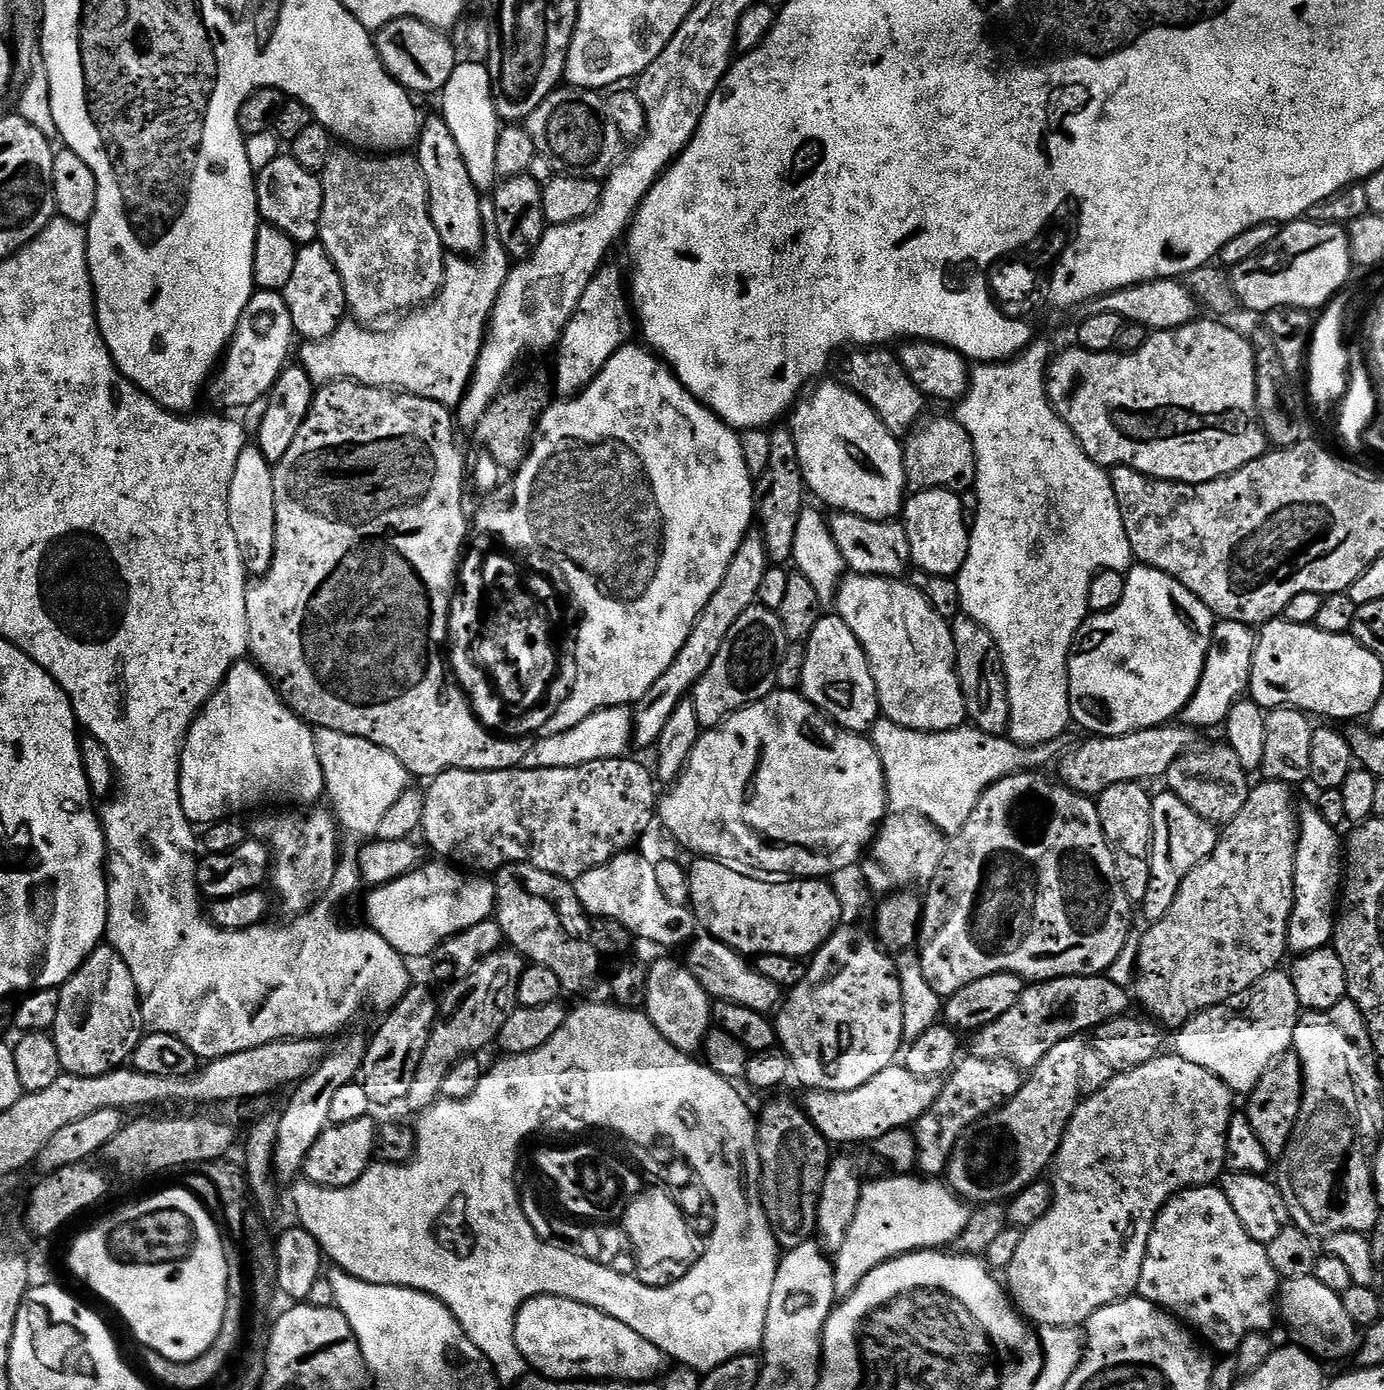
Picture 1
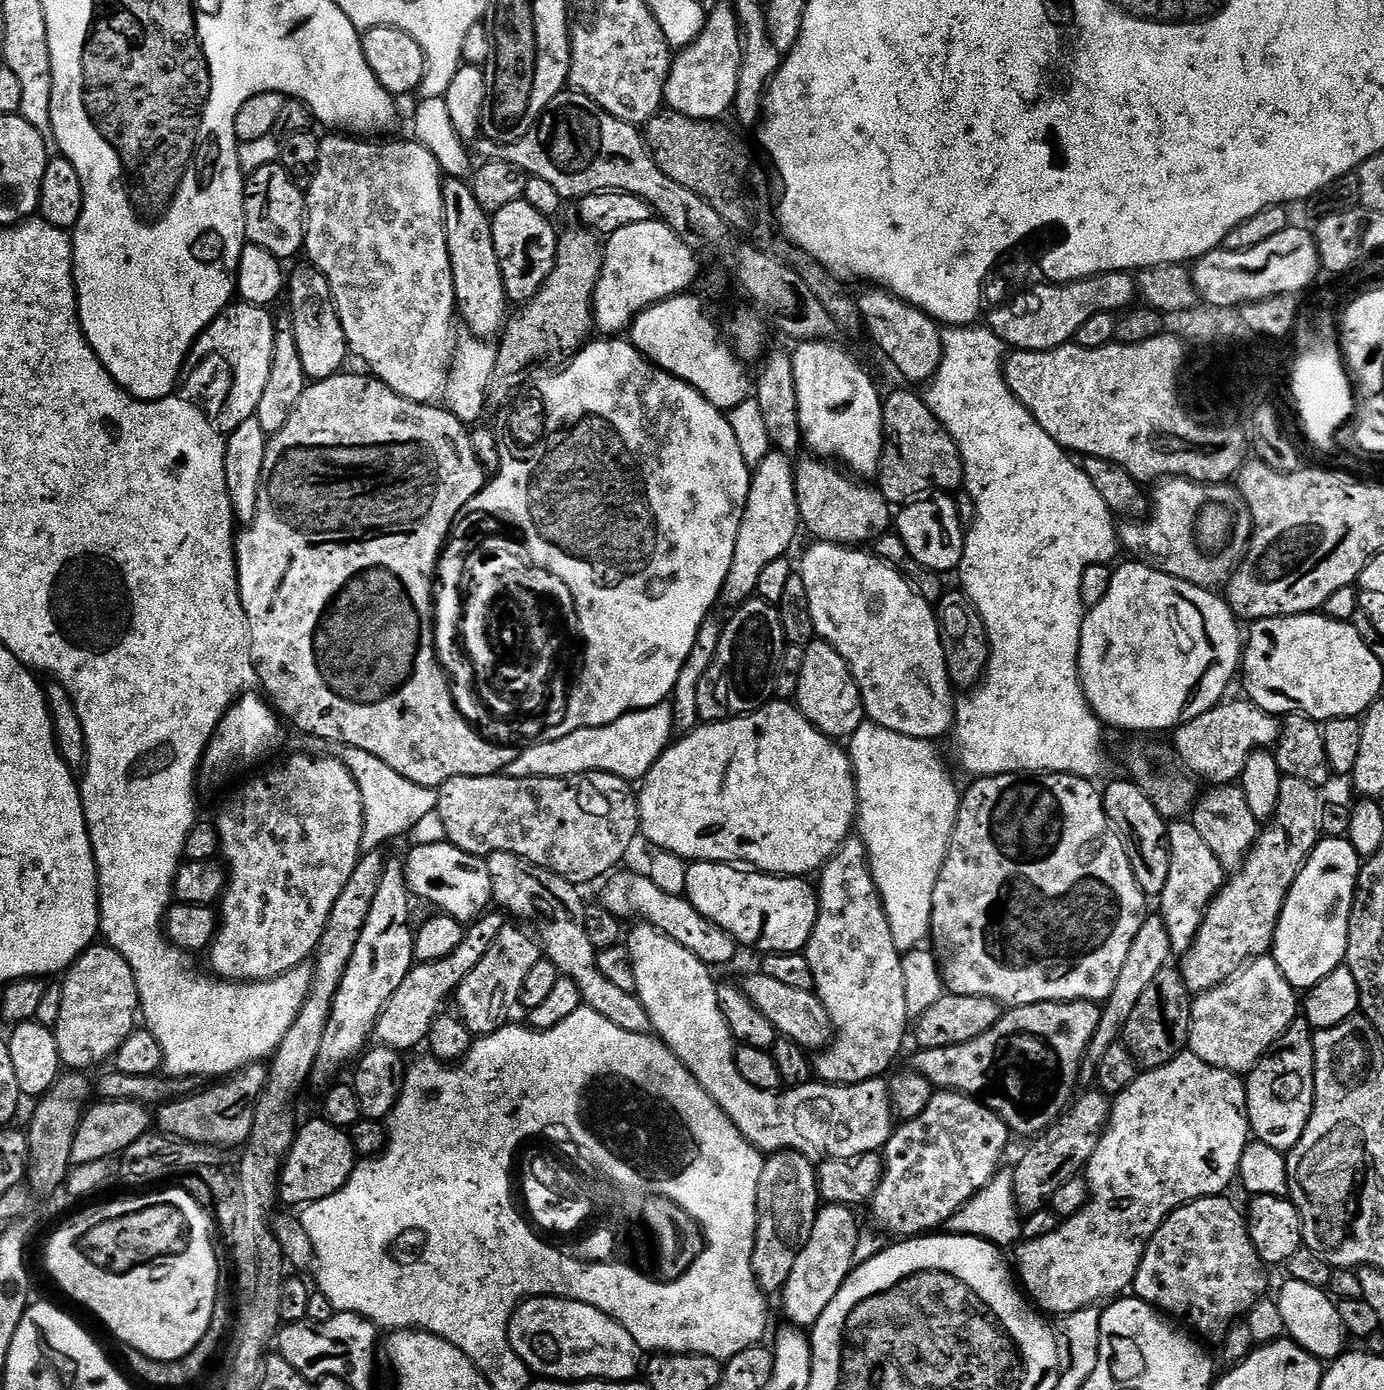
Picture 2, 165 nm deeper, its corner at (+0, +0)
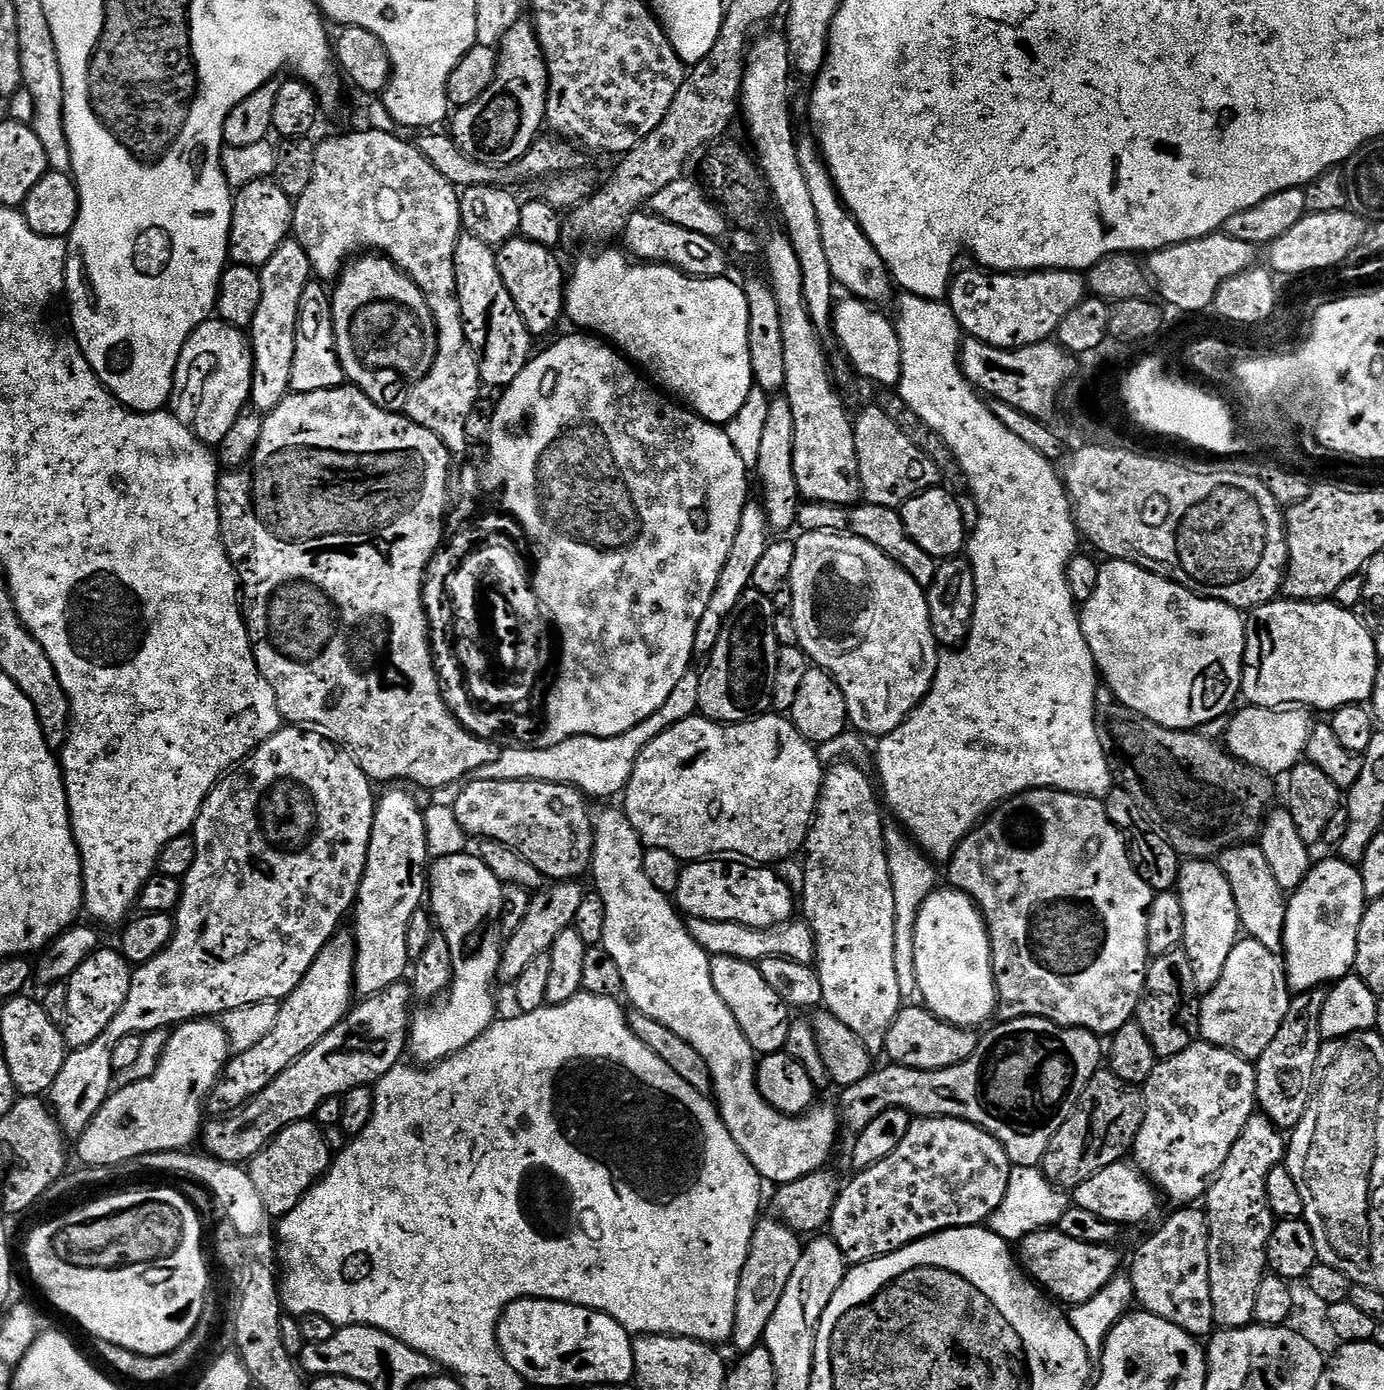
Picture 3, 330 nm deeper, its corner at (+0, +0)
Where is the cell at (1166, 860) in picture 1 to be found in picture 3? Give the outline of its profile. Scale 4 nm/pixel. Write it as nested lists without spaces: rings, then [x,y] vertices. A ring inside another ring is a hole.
[[[1185,859],[1174,891],[1180,897],[1186,921],[1182,950],[1186,958],[1190,958],[1196,991],[1203,994],[1214,990],[1218,978],[1222,978],[1222,969],[1230,959],[1230,950],[1234,950],[1236,941],[1242,936],[1238,906],[1234,906],[1234,890],[1230,890],[1230,882],[1226,882],[1226,874],[1222,874],[1219,863]]]

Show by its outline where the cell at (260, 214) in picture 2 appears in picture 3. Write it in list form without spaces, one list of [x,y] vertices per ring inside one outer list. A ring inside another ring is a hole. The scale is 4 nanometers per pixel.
[[[274,178],[250,182],[250,186],[239,189],[232,202],[229,261],[257,270],[263,268],[266,262],[270,262],[270,258],[274,258],[274,250],[278,250],[278,246],[282,246],[289,239],[293,231],[293,211],[293,197],[288,196]]]

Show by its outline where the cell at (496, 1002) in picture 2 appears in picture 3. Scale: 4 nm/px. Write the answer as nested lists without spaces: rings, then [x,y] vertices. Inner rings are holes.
[[[562,880],[549,883],[547,886],[539,889],[533,895],[530,902],[530,910],[526,910],[526,918],[514,929],[511,929],[512,937],[505,939],[502,944],[500,954],[500,975],[501,981],[508,980],[514,982],[538,954],[548,952],[554,946],[554,938],[562,934],[562,930],[573,923],[573,916],[578,914],[582,902],[586,895],[586,888],[580,885],[576,880]]]

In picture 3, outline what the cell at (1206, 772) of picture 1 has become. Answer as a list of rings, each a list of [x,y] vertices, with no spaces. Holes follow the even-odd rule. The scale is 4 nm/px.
[[[1259,843],[1234,844],[1220,853],[1218,863],[1222,874],[1226,874],[1226,882],[1230,882],[1230,890],[1234,890],[1234,906],[1238,906],[1241,929],[1251,939],[1262,942],[1266,950],[1279,953],[1284,946],[1288,901],[1266,863],[1266,854],[1262,854]]]

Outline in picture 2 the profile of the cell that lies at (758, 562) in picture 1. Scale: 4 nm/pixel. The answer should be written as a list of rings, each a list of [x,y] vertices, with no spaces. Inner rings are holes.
[[[770,451],[752,472],[742,526],[738,526],[738,542],[734,542],[734,562],[730,562],[730,574],[726,574],[724,583],[723,603],[739,606],[753,599],[756,596],[758,574],[762,574],[770,562],[785,559],[789,555],[788,547],[796,536],[796,528],[800,527],[793,457],[784,452]]]

